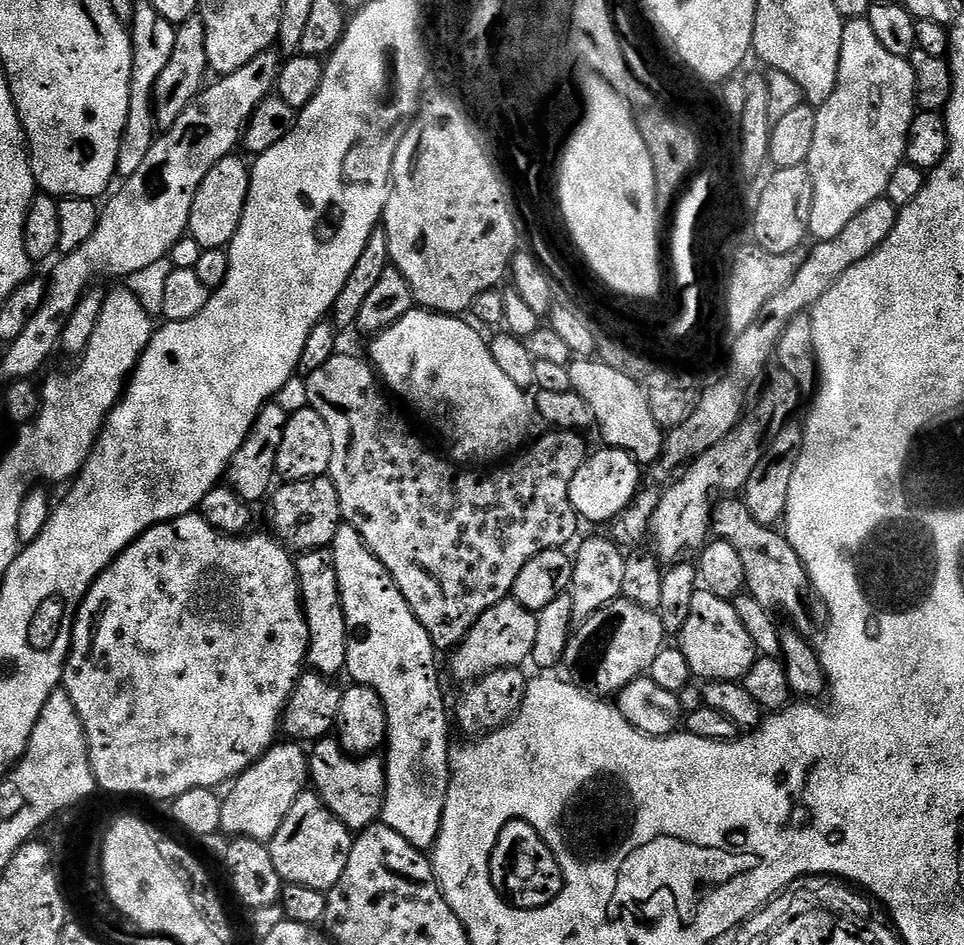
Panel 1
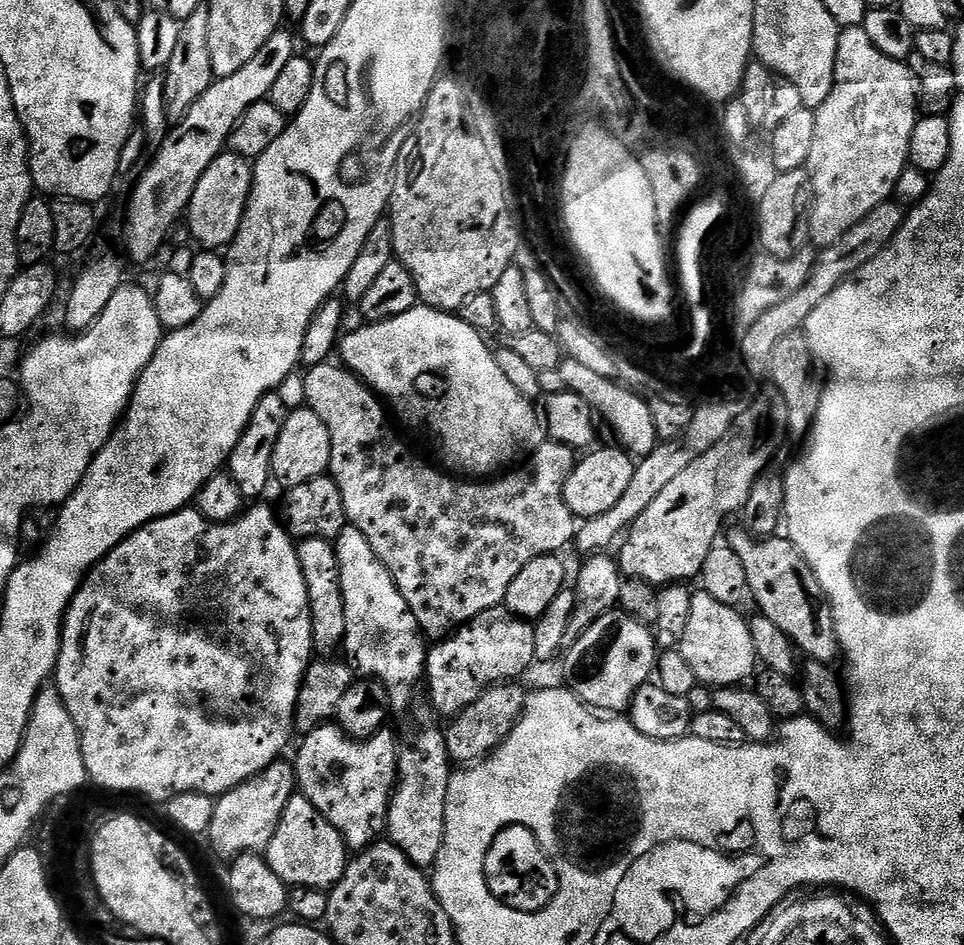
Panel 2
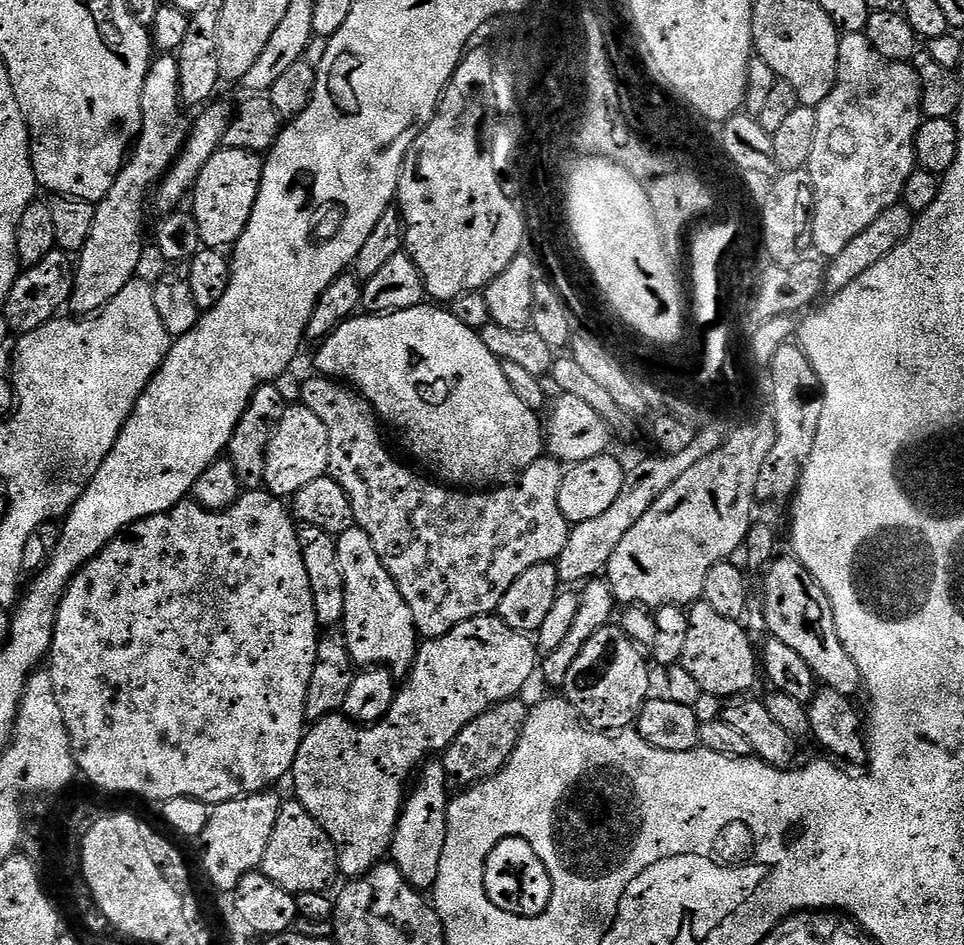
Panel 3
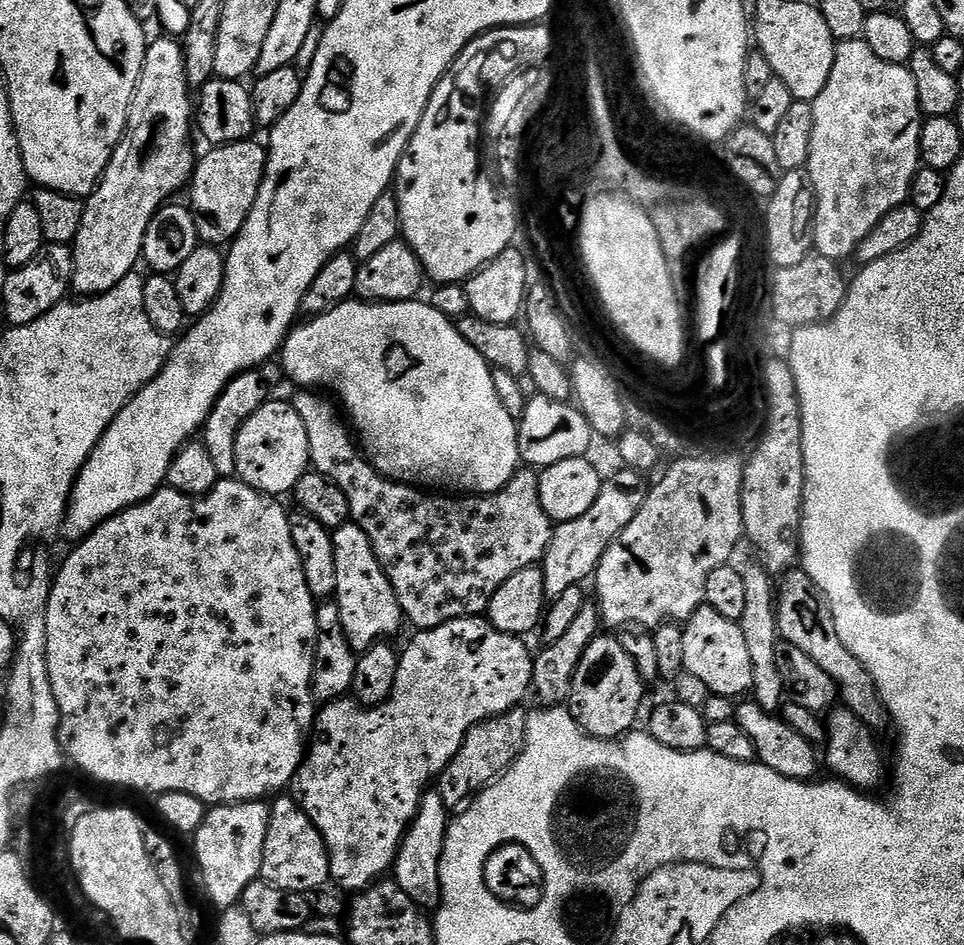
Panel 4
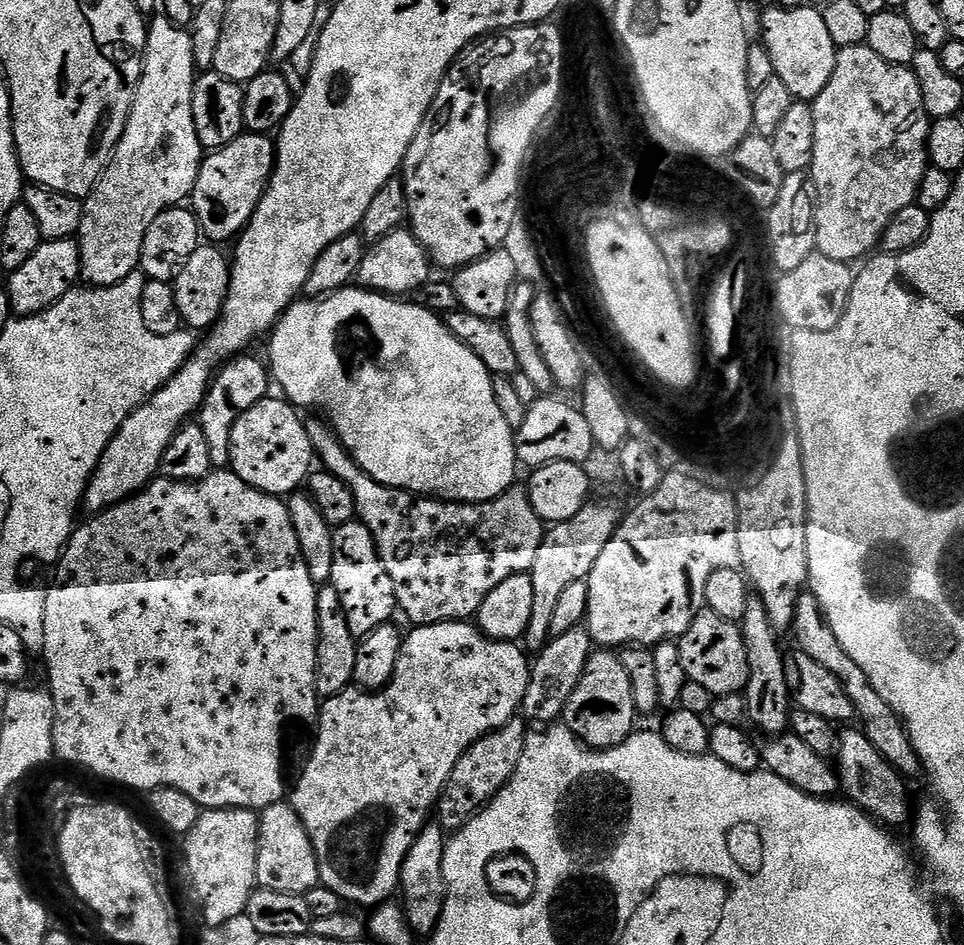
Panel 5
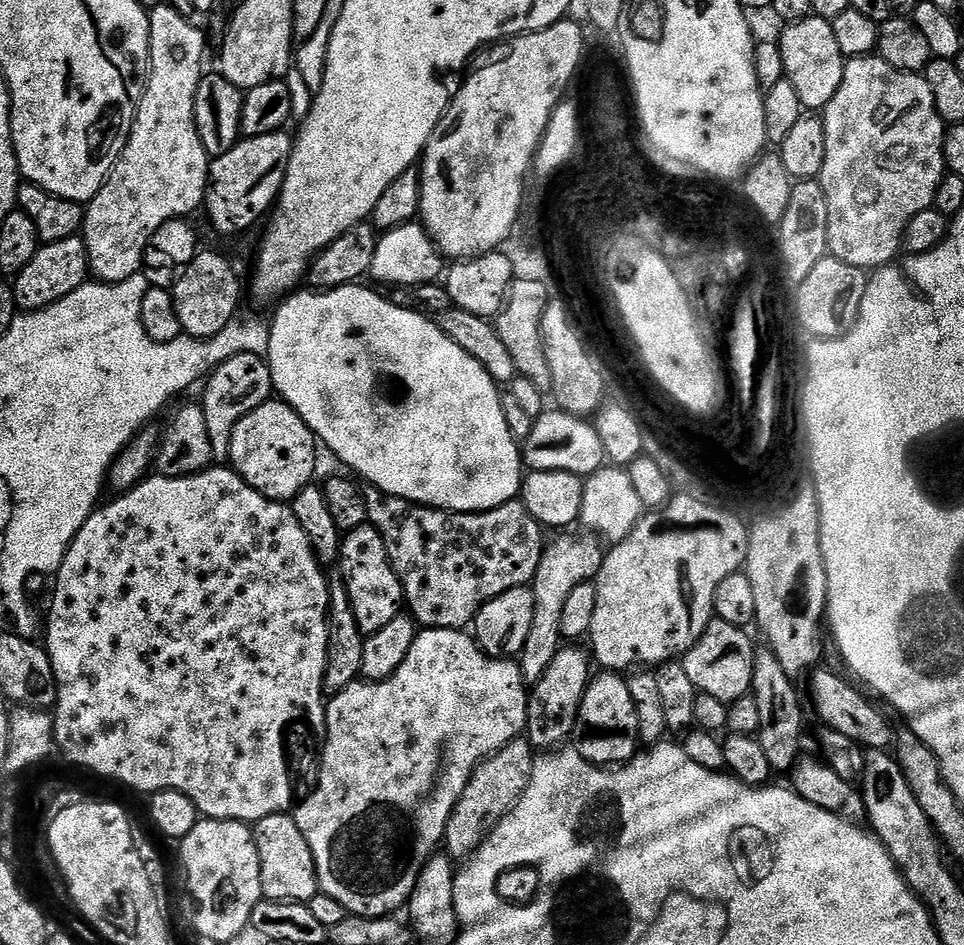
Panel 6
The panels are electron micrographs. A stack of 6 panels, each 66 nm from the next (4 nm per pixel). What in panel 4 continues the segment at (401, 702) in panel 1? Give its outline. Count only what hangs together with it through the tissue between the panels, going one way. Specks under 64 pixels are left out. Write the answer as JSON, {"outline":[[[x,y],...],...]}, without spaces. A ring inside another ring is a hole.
{"outline":[[[354,523],[343,524],[332,532],[334,566],[338,569],[338,586],[334,603],[342,618],[342,630],[350,646],[358,654],[367,652],[375,644],[387,641],[405,623],[404,611],[370,546],[370,538]],[[439,791],[424,793],[418,814],[413,818],[404,841],[400,844],[400,855],[394,865],[394,882],[421,908],[432,910],[440,903],[440,863],[442,850],[446,846],[446,834],[450,823],[450,810],[442,802]]]}

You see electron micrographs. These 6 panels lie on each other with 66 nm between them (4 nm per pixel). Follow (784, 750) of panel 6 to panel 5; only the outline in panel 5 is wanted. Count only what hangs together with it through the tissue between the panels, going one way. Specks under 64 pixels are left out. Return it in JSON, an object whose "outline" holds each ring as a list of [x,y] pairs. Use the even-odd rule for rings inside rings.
{"outline":[[[749,597],[746,614],[740,621],[743,640],[746,642],[748,684],[744,697],[748,706],[749,721],[751,720],[765,735],[781,735],[791,723],[792,699],[789,684],[786,682],[784,652],[778,646],[777,629],[772,627],[769,615],[766,614],[765,604],[760,597]]]}

